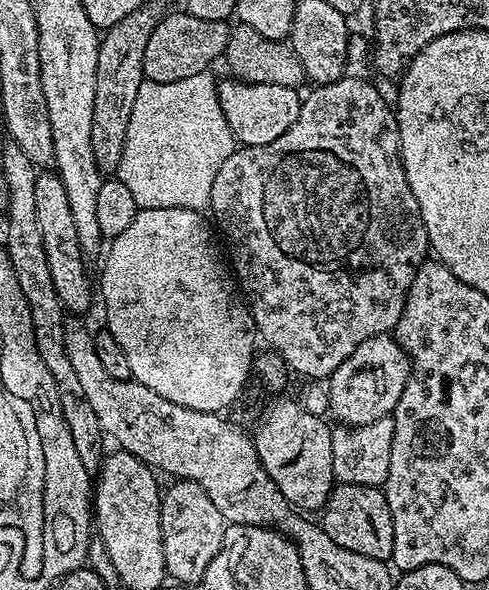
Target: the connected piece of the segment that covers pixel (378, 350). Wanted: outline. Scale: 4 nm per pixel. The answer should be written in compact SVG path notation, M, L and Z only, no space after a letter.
M391 333L362 340L362 344L358 344L358 348L354 348L354 352L350 352L327 379L328 406L337 418L335 421L345 426L361 426L389 417L396 409L411 372L408 353Z

